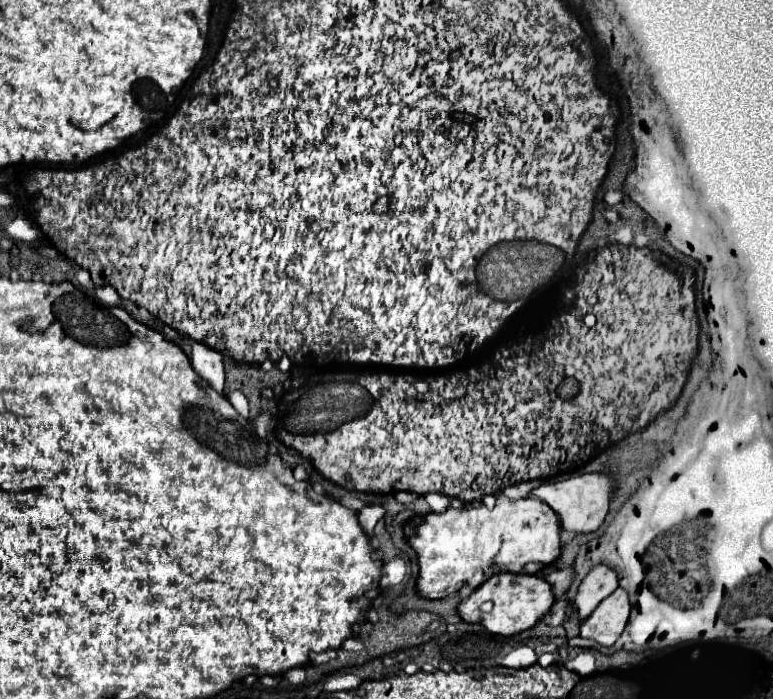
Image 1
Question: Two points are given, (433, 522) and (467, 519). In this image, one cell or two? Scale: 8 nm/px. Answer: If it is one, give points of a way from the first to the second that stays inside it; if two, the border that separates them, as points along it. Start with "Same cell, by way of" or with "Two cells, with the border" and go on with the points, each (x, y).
Same cell, by way of (450, 522)

